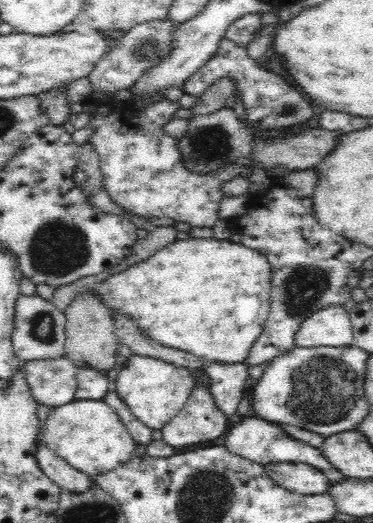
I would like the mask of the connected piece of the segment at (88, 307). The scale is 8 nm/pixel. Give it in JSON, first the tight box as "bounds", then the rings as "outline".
{"bounds":[63,292,120,374],"outline":[[[83,292],[75,297],[64,312],[66,325],[63,355],[79,368],[89,367],[107,374],[116,365],[115,360],[120,345],[117,334],[114,332],[114,319],[109,310],[103,306],[99,296],[95,296],[93,292]]]}

